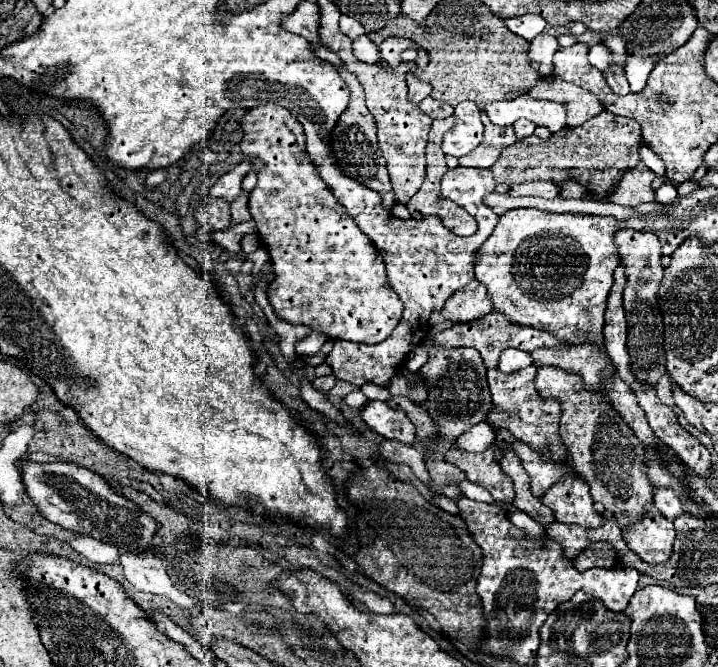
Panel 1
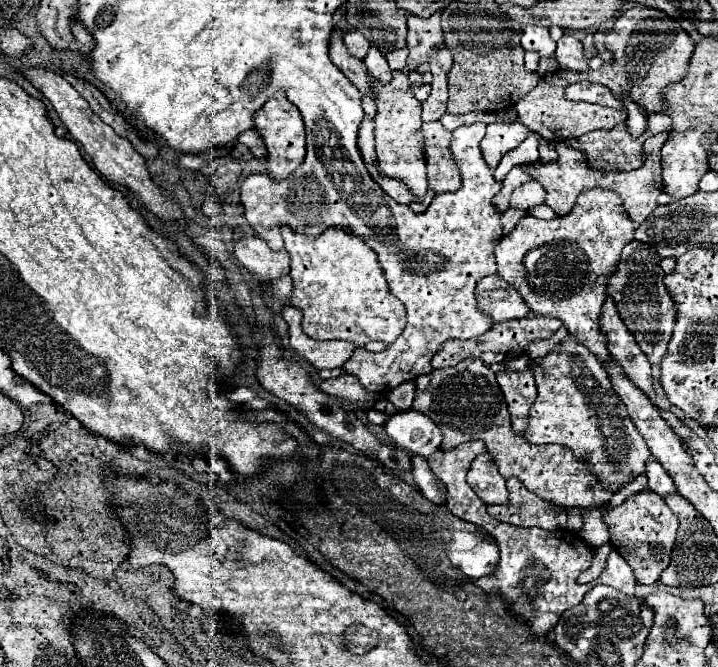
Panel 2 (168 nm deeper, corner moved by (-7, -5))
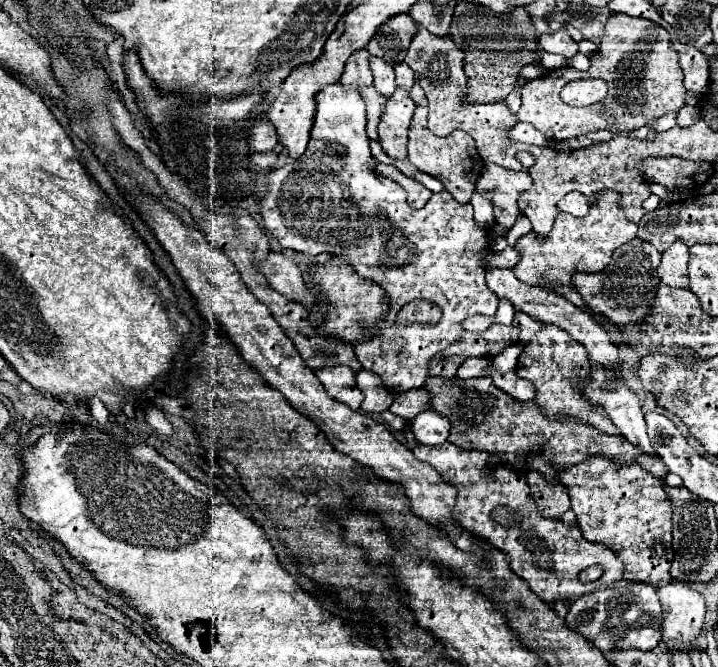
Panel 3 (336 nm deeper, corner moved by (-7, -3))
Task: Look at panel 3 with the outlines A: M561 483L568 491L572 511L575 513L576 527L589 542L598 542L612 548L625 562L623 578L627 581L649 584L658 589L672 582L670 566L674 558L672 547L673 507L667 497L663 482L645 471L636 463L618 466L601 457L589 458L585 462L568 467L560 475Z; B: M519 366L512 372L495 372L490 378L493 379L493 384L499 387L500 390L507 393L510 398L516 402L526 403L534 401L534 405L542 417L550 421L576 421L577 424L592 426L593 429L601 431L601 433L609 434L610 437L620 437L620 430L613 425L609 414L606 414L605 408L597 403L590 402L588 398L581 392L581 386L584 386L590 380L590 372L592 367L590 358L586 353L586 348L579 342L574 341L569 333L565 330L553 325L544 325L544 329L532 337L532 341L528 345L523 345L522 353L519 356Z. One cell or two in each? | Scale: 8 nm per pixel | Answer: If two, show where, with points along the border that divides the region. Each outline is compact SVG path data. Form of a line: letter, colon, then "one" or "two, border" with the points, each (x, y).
A: one
B: two, border (513, 371), (532, 384), (534, 400)

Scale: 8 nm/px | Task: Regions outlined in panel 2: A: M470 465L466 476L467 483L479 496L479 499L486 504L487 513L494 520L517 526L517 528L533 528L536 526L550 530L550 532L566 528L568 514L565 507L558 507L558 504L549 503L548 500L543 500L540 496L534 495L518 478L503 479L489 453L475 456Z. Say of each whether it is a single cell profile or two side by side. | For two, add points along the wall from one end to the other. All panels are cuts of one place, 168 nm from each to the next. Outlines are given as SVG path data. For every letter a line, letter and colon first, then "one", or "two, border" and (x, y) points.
A: two, border (506, 479), (505, 487), (508, 491), (506, 501), (501, 505), (496, 503), (486, 505)

